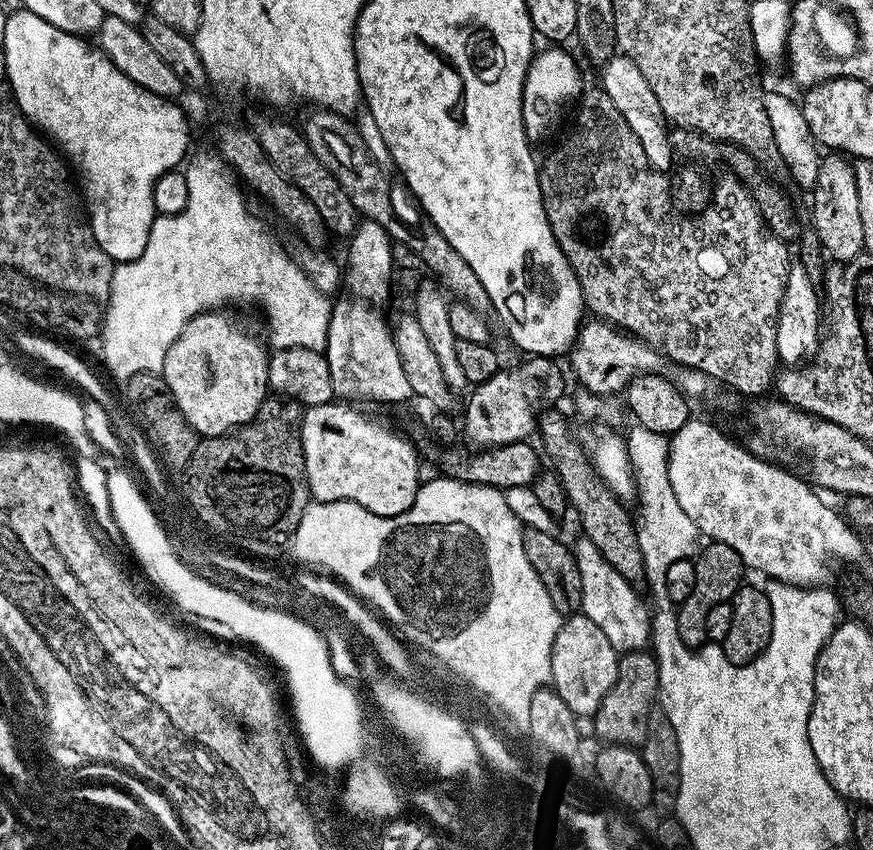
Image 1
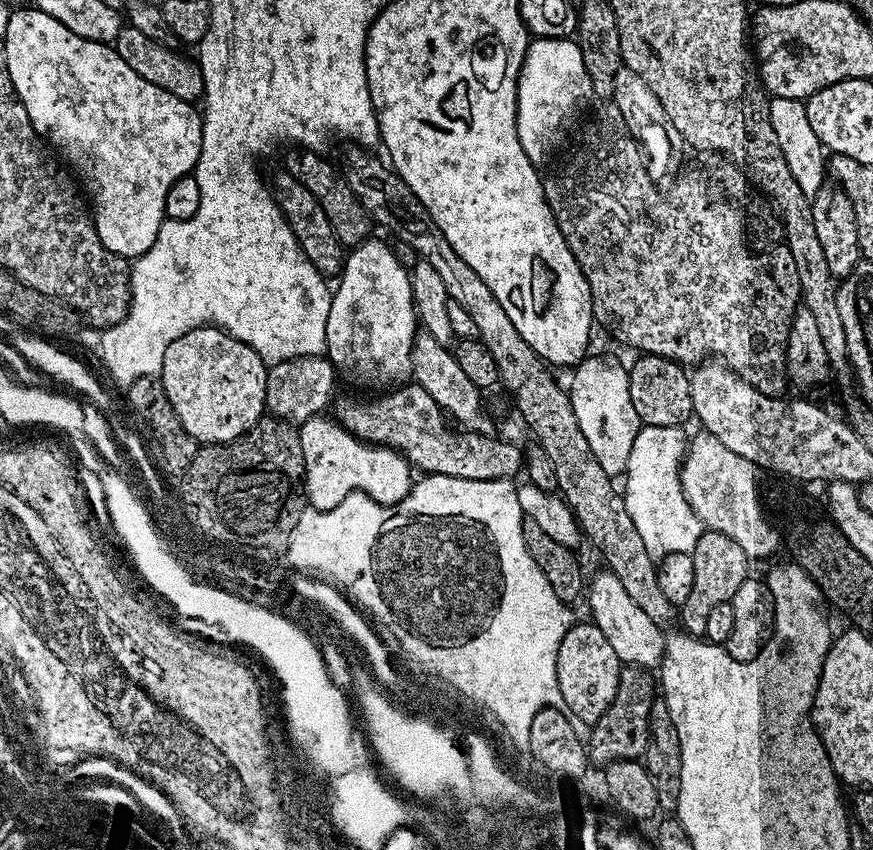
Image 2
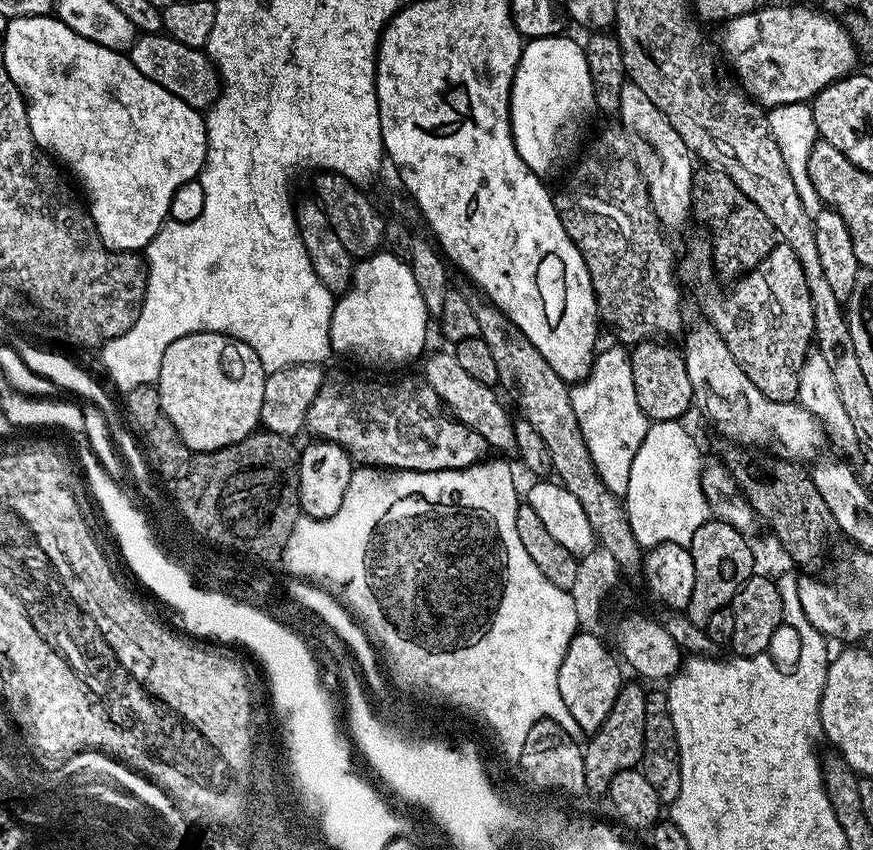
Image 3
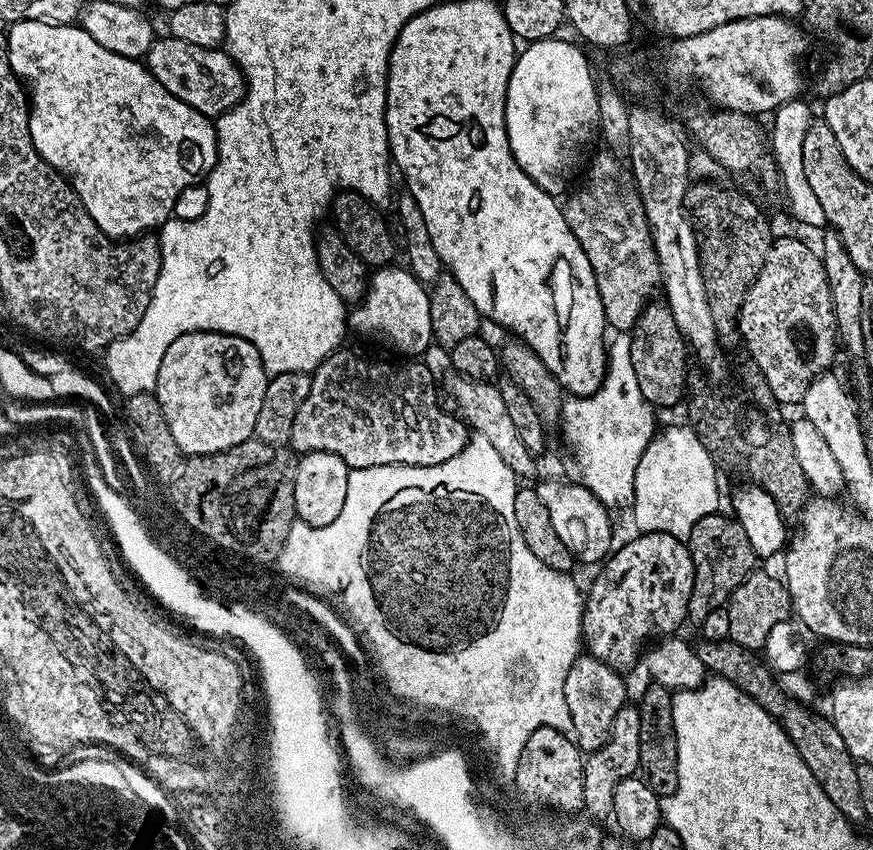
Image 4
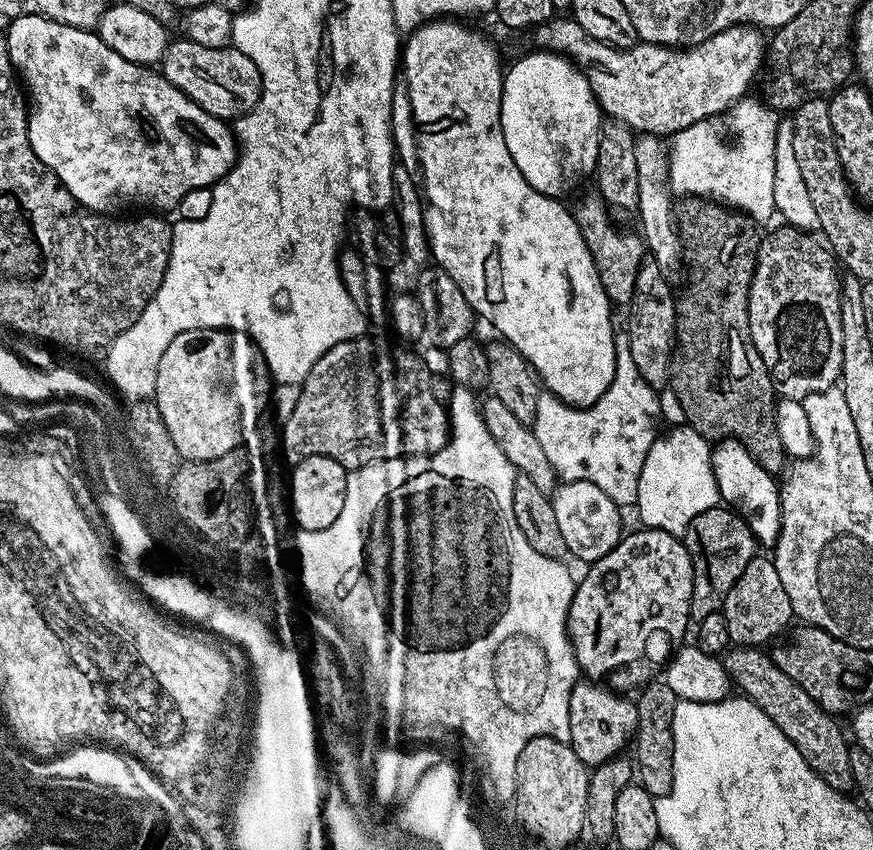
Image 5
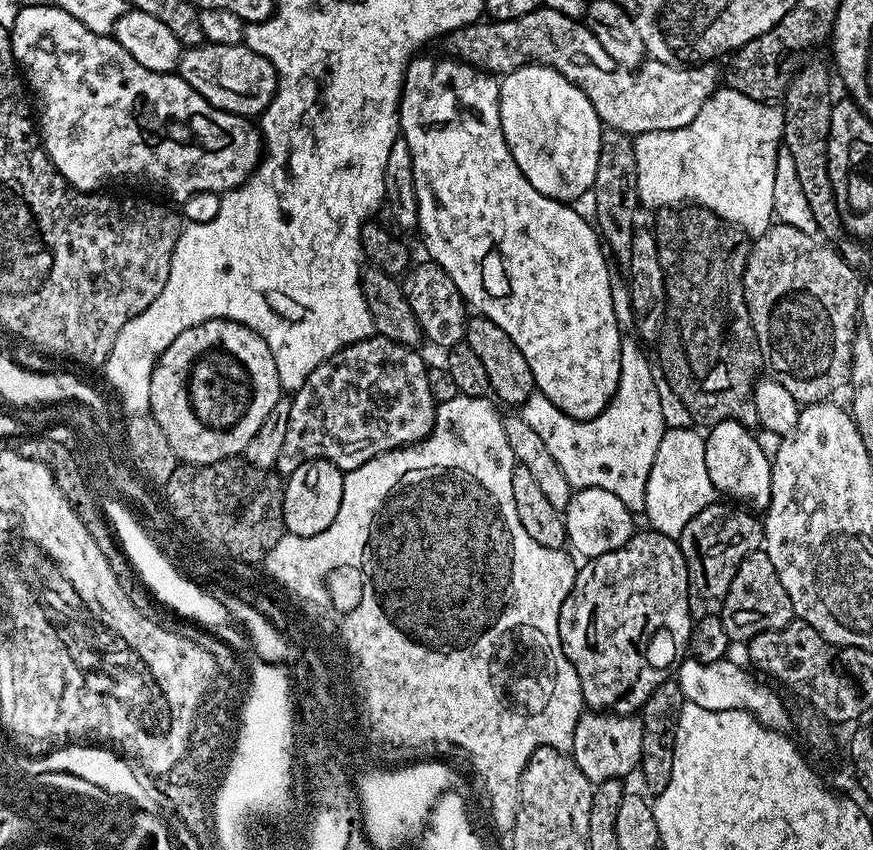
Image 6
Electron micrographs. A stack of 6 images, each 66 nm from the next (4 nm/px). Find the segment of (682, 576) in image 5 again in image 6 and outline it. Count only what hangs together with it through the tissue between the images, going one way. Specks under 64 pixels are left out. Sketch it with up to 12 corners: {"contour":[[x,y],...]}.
{"contour":[[679,543],[579,565],[558,634],[594,712],[636,714],[694,621]]}

